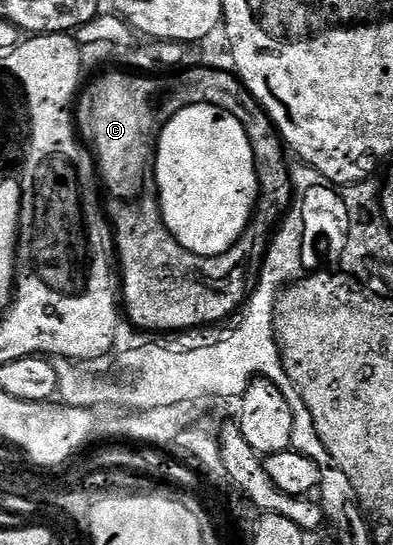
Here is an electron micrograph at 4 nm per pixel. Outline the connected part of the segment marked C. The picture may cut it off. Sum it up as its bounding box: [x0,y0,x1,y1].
[75,71,159,203]

